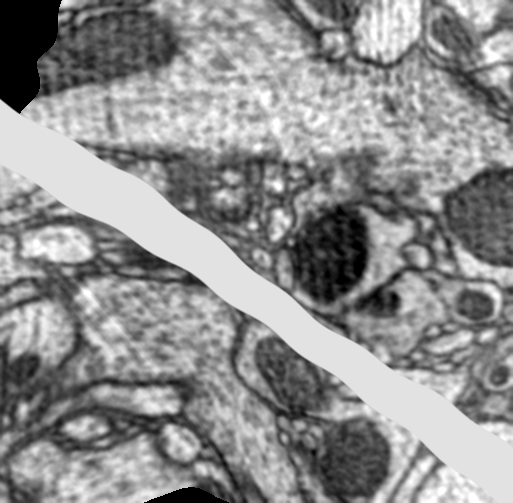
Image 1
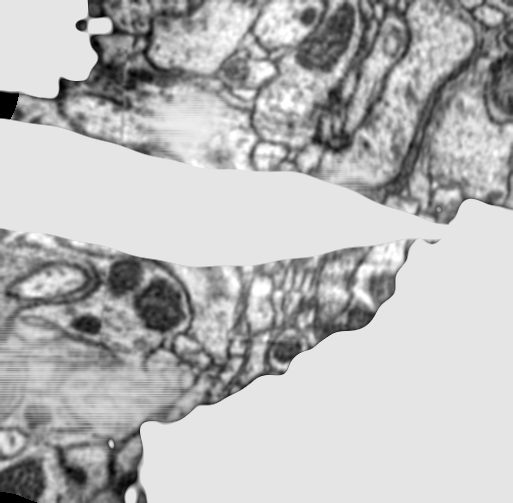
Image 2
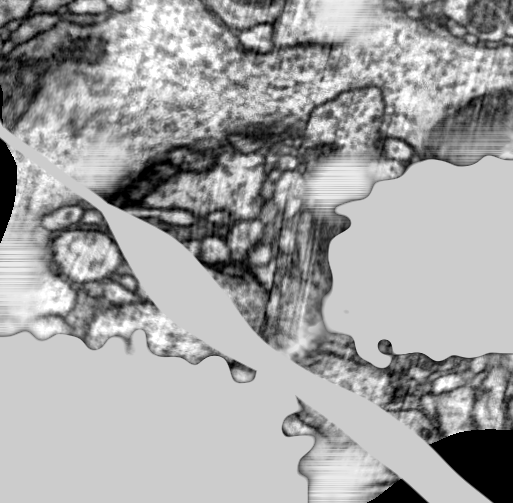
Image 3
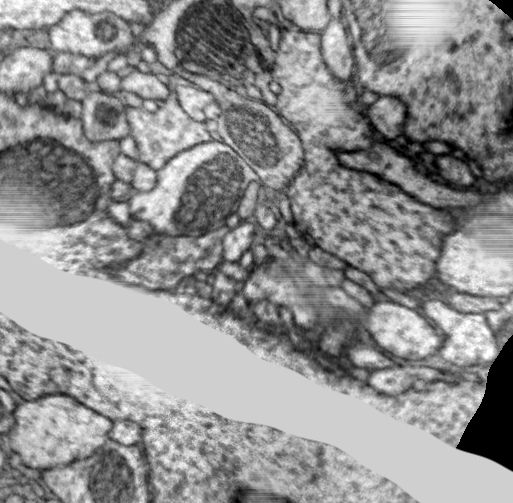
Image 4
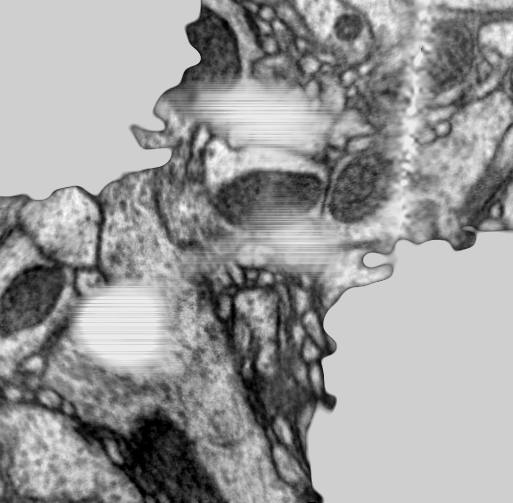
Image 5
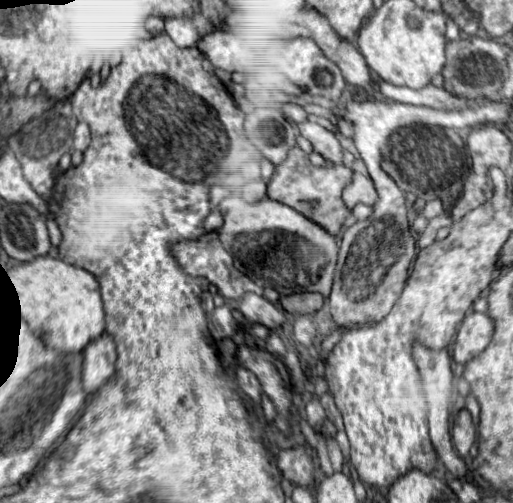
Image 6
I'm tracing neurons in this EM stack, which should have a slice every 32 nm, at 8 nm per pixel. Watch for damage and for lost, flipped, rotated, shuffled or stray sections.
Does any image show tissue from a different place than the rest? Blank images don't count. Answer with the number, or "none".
2

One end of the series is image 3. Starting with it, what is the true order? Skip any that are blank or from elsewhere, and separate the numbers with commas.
3, 5, 4, 6, 1

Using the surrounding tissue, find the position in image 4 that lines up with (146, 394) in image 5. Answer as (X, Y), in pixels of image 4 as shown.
(219, 476)

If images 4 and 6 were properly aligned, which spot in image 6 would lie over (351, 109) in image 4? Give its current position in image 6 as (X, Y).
(463, 301)

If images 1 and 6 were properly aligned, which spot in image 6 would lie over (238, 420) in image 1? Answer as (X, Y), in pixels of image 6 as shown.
(439, 287)

